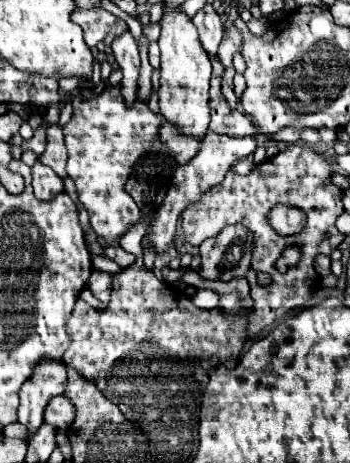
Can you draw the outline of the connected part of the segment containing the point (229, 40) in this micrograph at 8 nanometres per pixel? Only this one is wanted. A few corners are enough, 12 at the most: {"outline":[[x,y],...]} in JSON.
{"outline":[[231,26],[219,44],[225,80],[233,80],[235,52],[241,52],[241,30]]}

